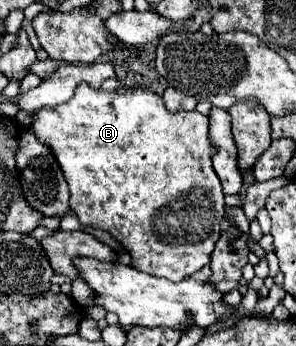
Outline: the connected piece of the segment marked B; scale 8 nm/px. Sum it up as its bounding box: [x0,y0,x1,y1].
[32,83,224,281]

